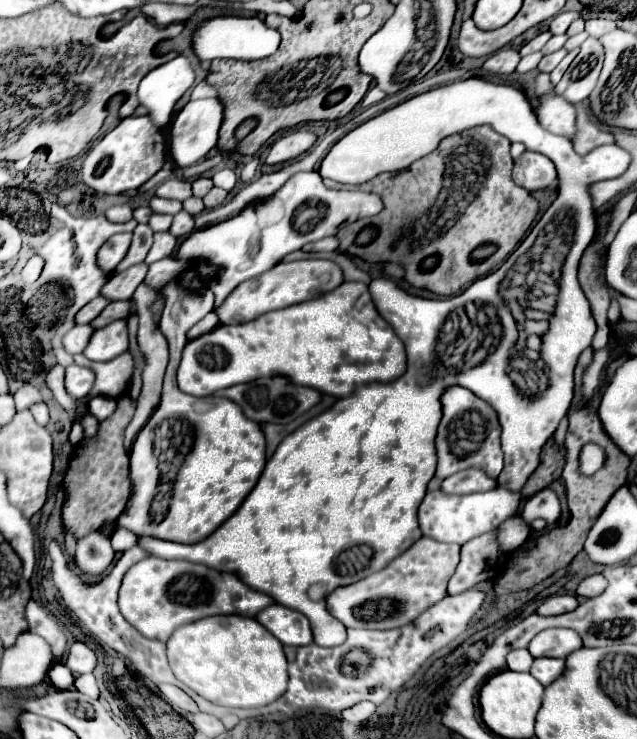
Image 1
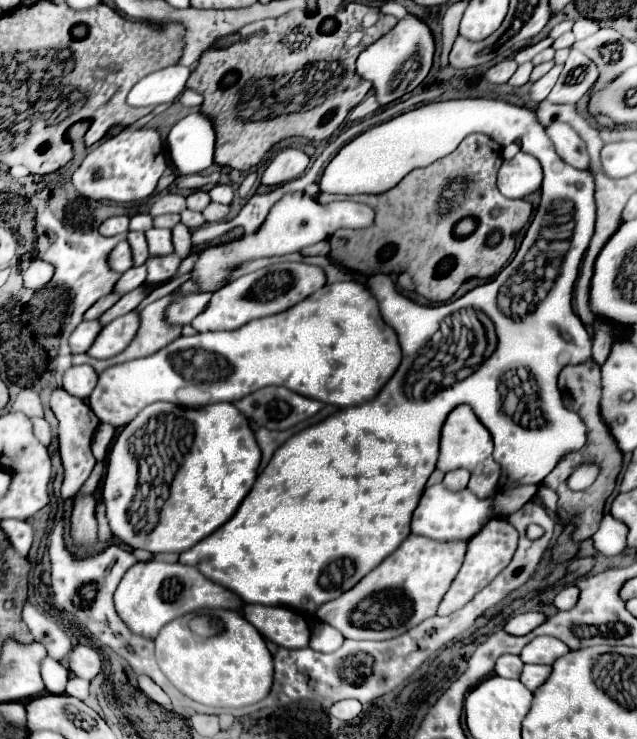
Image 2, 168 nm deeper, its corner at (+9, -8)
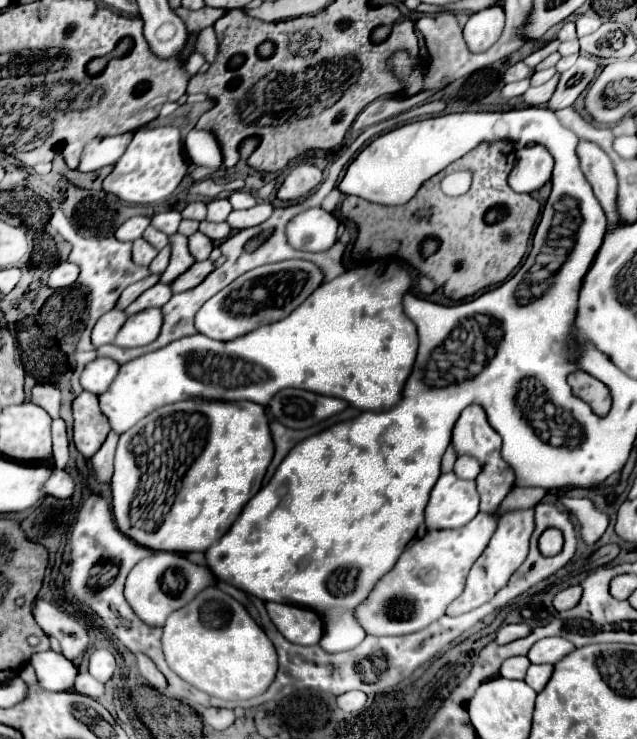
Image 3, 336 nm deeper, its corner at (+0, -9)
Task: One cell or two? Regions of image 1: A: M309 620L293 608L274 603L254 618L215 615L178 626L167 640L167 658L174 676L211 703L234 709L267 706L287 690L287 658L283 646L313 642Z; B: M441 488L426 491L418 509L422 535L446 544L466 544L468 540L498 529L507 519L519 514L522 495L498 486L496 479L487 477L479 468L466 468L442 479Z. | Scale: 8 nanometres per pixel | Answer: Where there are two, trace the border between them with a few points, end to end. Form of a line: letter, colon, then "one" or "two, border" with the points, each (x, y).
A: two, border (254, 616), (267, 629), (281, 643)
B: two, border (497, 486), (483, 491), (461, 494), (447, 493), (440, 489)

